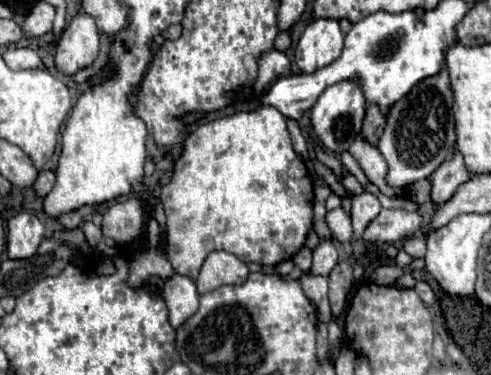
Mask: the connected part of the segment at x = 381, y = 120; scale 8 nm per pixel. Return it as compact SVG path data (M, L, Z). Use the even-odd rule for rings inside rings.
M370 104L368 110L366 110L366 118L364 118L364 126L362 126L362 136L368 142L378 144L378 140L382 136L382 130L384 130L384 124L386 124L386 114L380 110L378 104Z

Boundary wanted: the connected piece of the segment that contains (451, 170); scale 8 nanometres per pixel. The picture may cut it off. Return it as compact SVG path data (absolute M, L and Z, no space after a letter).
M458 150L452 152L452 156L448 160L444 160L436 172L432 174L432 200L434 204L444 204L446 200L450 200L454 196L454 192L458 190L460 184L468 182L472 178L470 170L464 166L462 154Z

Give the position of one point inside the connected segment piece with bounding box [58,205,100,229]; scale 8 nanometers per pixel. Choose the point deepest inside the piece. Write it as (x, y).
(72, 220)

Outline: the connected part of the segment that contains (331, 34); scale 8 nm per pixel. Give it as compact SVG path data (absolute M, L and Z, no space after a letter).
M314 20L300 36L294 60L302 72L316 72L318 68L332 64L340 56L342 42L344 36L340 32L338 20Z

